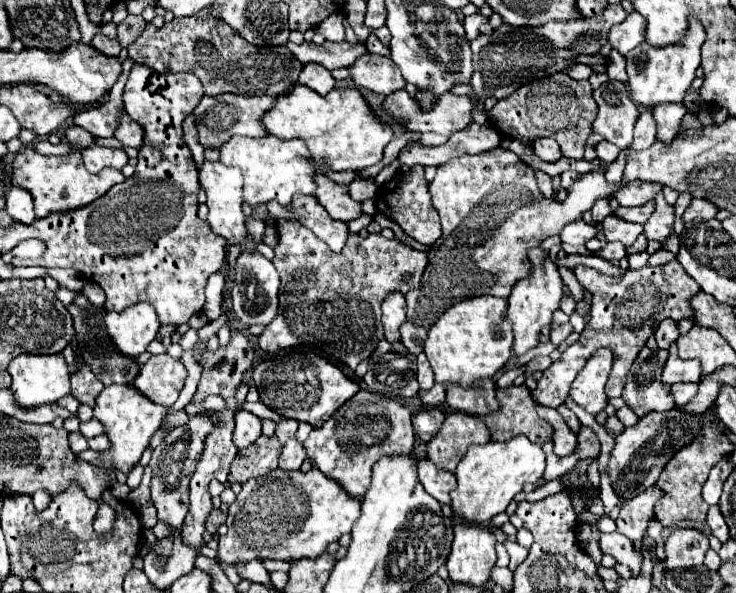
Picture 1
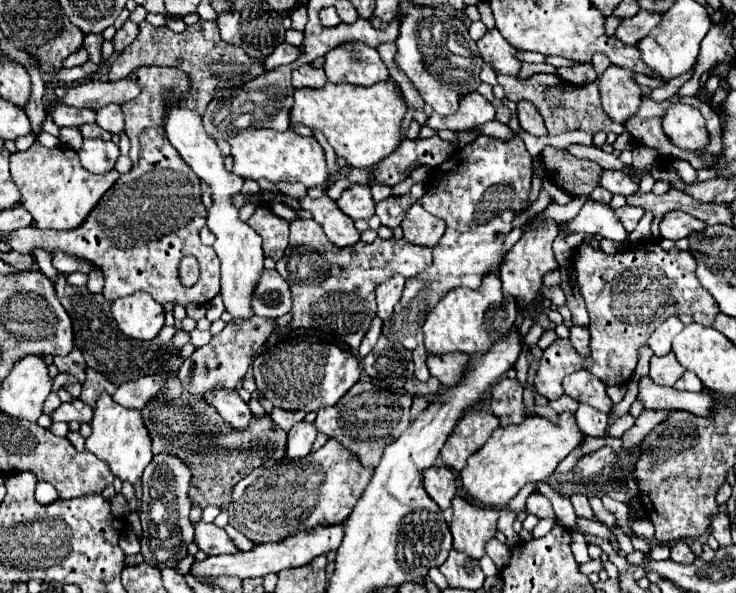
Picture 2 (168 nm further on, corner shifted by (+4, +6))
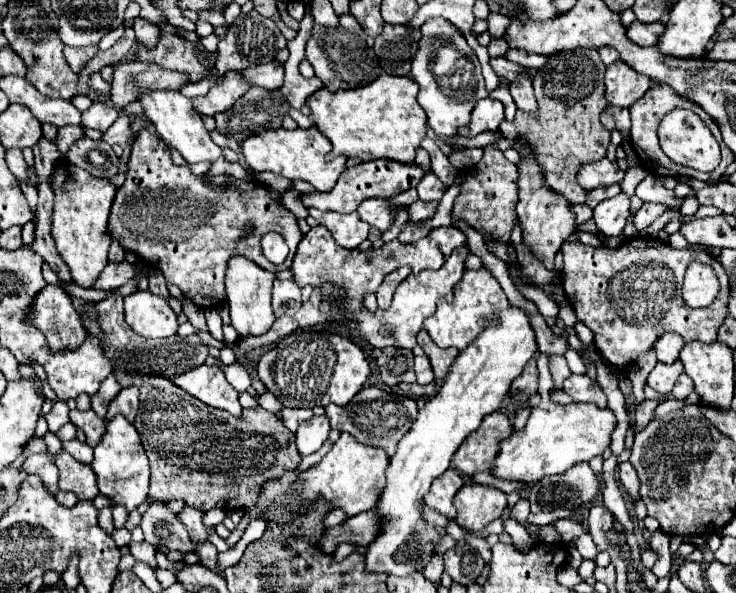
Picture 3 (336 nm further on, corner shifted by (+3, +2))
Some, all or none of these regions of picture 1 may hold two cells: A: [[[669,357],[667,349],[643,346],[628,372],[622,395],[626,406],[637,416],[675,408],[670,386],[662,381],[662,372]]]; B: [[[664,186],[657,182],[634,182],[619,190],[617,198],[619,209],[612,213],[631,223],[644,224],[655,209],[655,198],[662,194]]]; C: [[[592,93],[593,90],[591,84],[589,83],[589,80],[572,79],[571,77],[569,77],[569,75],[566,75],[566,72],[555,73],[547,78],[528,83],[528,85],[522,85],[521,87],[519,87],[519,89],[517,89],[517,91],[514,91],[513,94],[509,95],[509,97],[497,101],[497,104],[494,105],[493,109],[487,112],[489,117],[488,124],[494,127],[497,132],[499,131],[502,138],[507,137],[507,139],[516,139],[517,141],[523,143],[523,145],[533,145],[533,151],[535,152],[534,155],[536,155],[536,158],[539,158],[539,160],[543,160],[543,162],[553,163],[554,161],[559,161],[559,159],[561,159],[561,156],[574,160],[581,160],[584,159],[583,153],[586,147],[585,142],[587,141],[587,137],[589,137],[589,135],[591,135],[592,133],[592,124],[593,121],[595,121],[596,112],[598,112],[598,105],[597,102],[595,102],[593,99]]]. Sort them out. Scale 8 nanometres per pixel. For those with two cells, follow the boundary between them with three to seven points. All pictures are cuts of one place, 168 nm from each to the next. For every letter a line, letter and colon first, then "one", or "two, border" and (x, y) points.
A: one
B: two, border (653, 202), (649, 201), (634, 206), (620, 206)
C: two, border (532, 144), (538, 138), (551, 137), (558, 145), (562, 155)

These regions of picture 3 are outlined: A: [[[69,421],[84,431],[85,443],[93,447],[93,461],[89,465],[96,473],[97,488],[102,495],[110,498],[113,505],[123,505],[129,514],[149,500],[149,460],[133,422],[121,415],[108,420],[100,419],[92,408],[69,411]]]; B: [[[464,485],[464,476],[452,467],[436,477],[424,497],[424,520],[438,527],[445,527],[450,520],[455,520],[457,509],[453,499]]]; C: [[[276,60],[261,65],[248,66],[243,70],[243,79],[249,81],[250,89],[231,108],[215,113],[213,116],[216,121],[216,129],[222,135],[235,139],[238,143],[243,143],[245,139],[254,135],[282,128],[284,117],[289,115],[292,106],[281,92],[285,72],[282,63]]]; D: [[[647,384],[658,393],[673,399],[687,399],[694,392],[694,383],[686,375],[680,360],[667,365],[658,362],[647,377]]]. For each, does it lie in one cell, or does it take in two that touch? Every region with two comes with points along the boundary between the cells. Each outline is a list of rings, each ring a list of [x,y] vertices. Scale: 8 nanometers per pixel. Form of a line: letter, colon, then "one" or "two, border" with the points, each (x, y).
A: two, border (105, 420), (102, 436), (93, 447)
B: two, border (424, 504), (437, 512), (449, 520)
C: two, border (251, 86), (256, 85), (266, 89), (280, 89)
D: two, border (684, 371), (675, 380), (668, 396)

